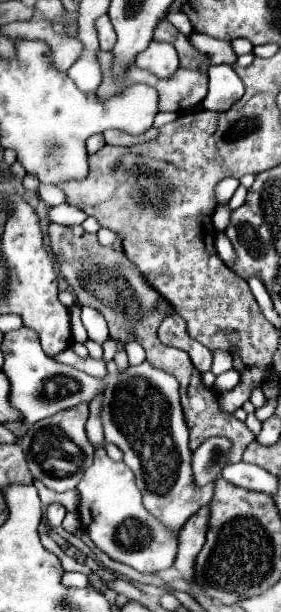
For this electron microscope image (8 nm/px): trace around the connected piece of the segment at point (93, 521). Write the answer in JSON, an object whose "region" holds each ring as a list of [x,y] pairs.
{"region":[[[97,448],[95,462],[81,478],[77,490],[81,526],[85,514],[85,532],[109,558],[145,574],[155,574],[173,566],[177,554],[177,536],[169,536],[169,530],[159,520],[153,520],[149,512],[145,512],[131,468],[127,468],[123,462],[113,462],[105,448]]]}

